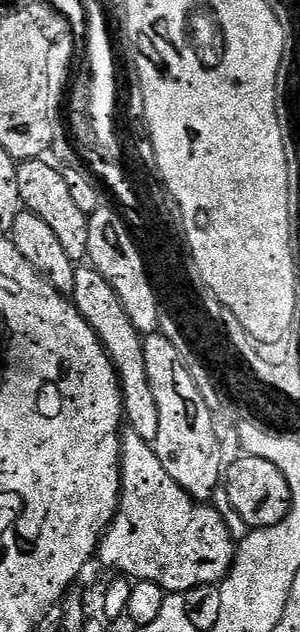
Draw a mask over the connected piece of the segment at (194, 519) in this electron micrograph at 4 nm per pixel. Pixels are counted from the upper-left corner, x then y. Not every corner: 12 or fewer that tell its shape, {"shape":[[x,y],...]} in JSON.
{"shape":[[121,439],[121,504],[95,554],[183,595],[217,585],[235,537],[156,448]]}

